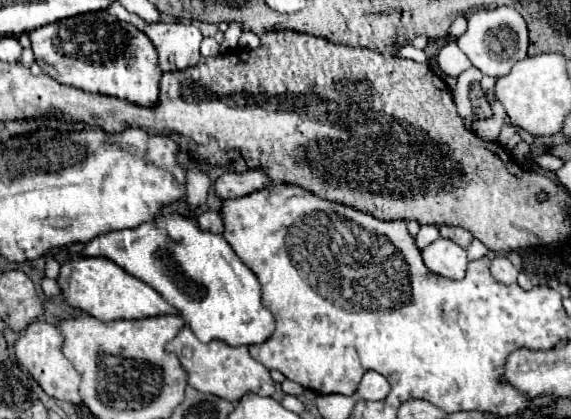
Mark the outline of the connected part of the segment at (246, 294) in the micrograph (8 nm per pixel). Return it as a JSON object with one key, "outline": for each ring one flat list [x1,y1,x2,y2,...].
{"outline":[[179,214,159,216,157,220,141,224,135,230,117,230,101,234,85,244,81,256,109,258,131,276,155,288,171,306,181,312,183,320,189,324,189,328,201,342,221,340,229,346,253,346,267,342,275,332,275,316,269,308,261,304,261,290,255,284,255,274,239,260,239,256,233,252,233,248,221,234,201,232,197,222,191,218]]}

